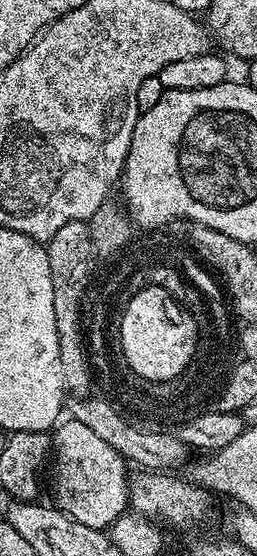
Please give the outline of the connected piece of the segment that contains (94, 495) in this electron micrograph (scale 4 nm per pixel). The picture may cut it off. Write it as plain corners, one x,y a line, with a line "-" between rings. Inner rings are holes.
65,418
51,432
50,438
52,458
50,471
52,467
52,491
56,494
55,506
65,511
70,517
74,517
74,521
82,521
82,525
90,525
90,529
104,531
111,528
112,522
118,516
125,514
130,507
128,501
129,464
116,452
114,445
106,445
106,441
102,441
102,437
98,437
98,433
94,433
94,429
82,425
80,419

